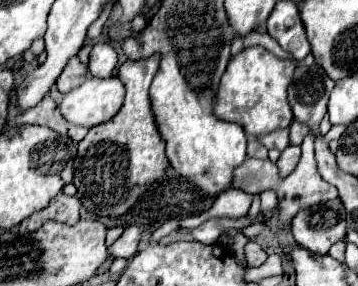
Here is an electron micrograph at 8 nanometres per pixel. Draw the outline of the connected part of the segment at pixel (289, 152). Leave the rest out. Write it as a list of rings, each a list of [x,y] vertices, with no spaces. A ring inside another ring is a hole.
[[[289,145],[289,147],[281,153],[281,157],[279,157],[279,161],[277,161],[279,175],[281,175],[281,177],[289,175],[289,173],[297,167],[299,157],[301,157],[301,147],[293,147],[293,145]]]

